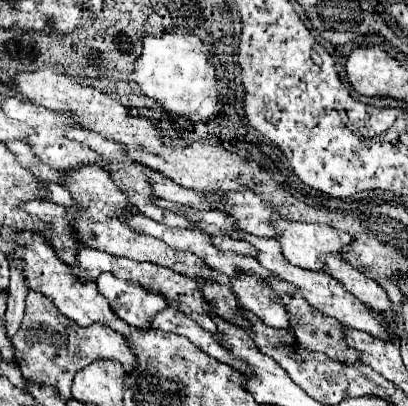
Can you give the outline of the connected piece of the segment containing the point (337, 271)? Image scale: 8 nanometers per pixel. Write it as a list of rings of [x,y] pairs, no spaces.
[[[340,256],[324,258],[324,262],[328,266],[326,272],[332,274],[336,280],[340,280],[344,284],[344,288],[348,292],[352,292],[356,298],[360,298],[366,306],[380,310],[380,312],[392,310],[392,302],[390,302],[388,294],[384,292],[384,288],[378,282],[374,282],[372,278],[368,278],[364,272],[356,270],[352,264],[348,264]]]

